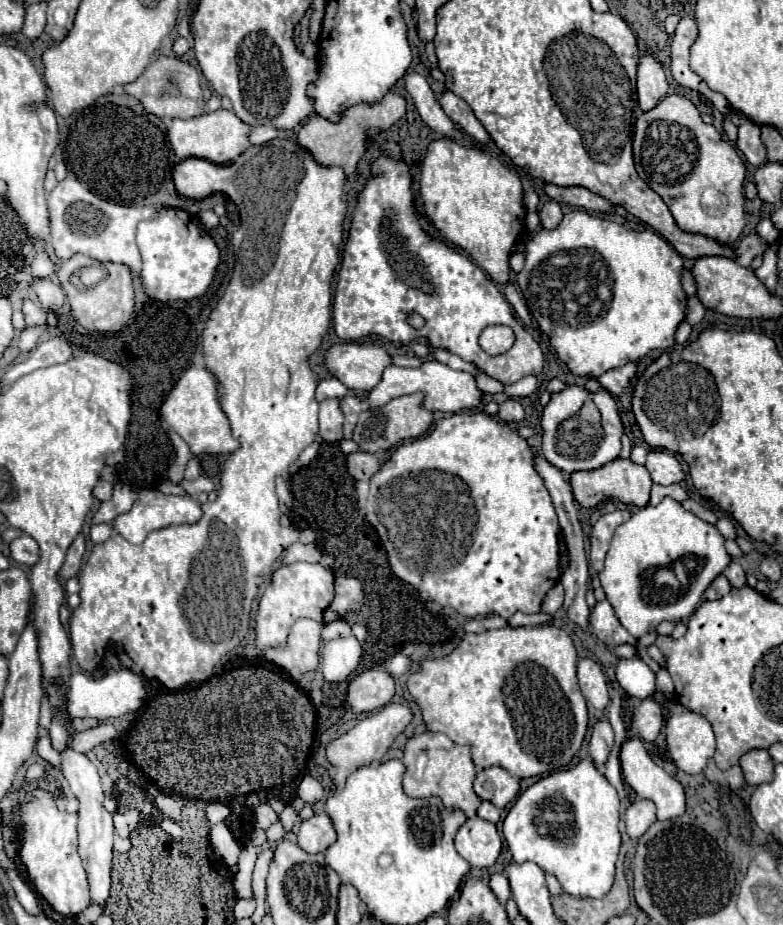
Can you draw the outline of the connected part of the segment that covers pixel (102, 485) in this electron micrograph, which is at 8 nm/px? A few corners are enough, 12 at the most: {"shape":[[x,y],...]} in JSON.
{"shape":[[99,479],[93,495],[99,501],[111,499],[113,485]]}

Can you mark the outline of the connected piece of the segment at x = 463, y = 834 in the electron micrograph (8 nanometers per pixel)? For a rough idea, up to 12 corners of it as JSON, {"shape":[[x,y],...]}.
{"shape":[[469,817],[455,849],[471,867],[487,869],[501,853],[491,821]]}

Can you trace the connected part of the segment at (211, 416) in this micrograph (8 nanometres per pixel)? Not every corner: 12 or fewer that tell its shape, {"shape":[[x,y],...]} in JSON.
{"shape":[[189,367],[161,403],[161,419],[189,445],[185,479],[201,455],[239,447],[217,381]]}

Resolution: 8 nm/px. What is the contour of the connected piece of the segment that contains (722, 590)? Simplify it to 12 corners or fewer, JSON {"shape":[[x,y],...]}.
{"shape":[[725,575],[705,589],[705,599],[721,599],[731,591]]}

